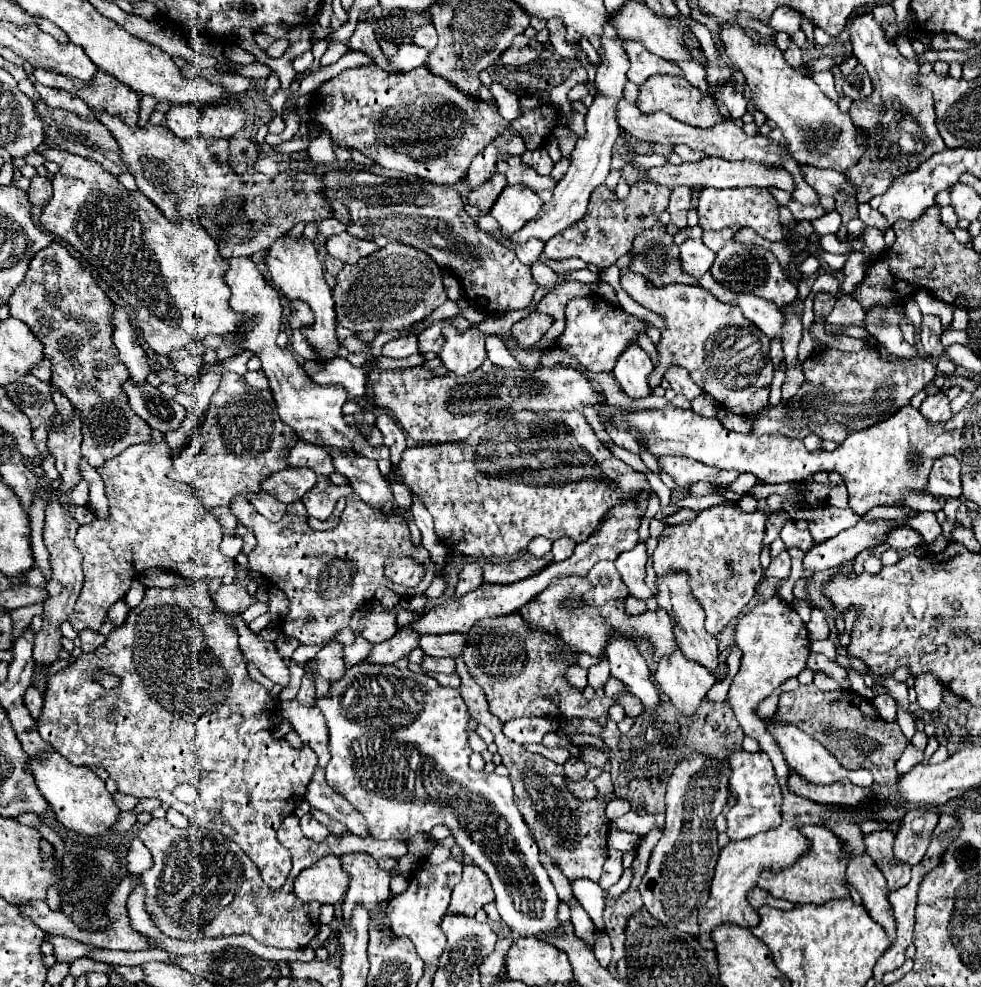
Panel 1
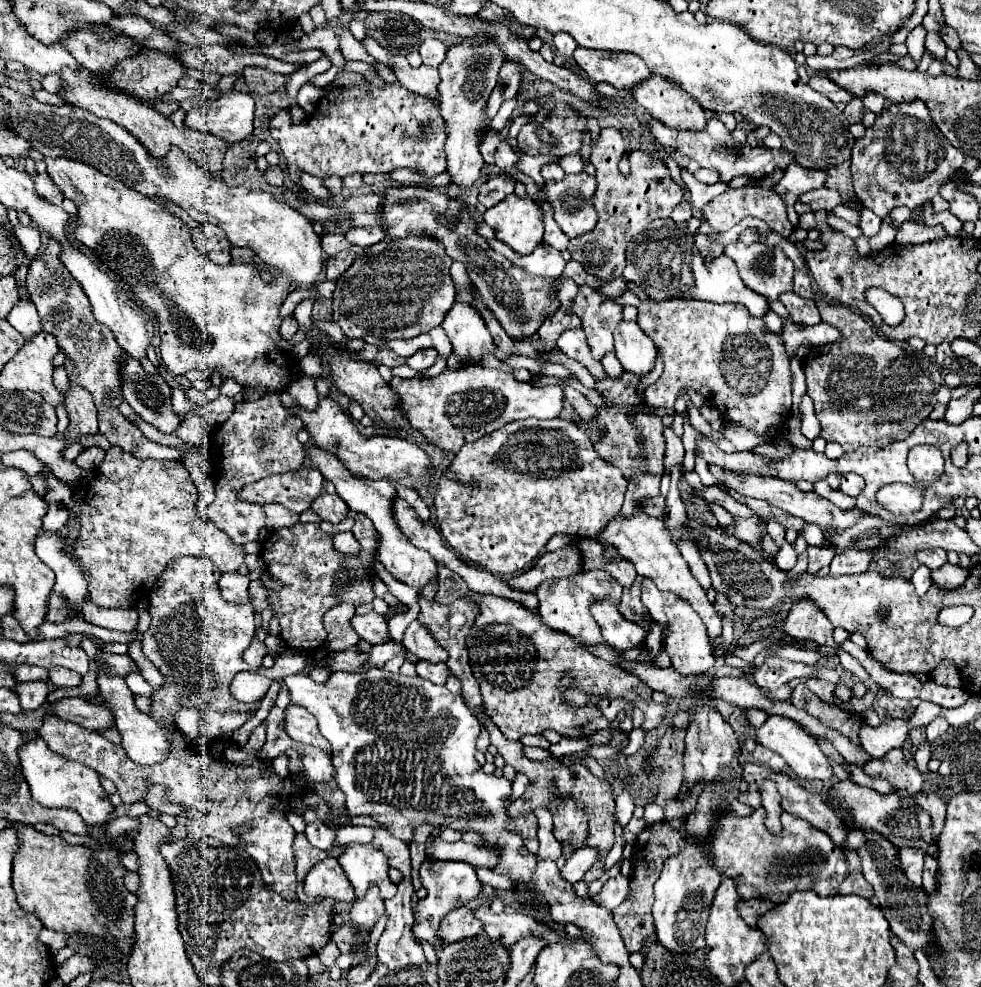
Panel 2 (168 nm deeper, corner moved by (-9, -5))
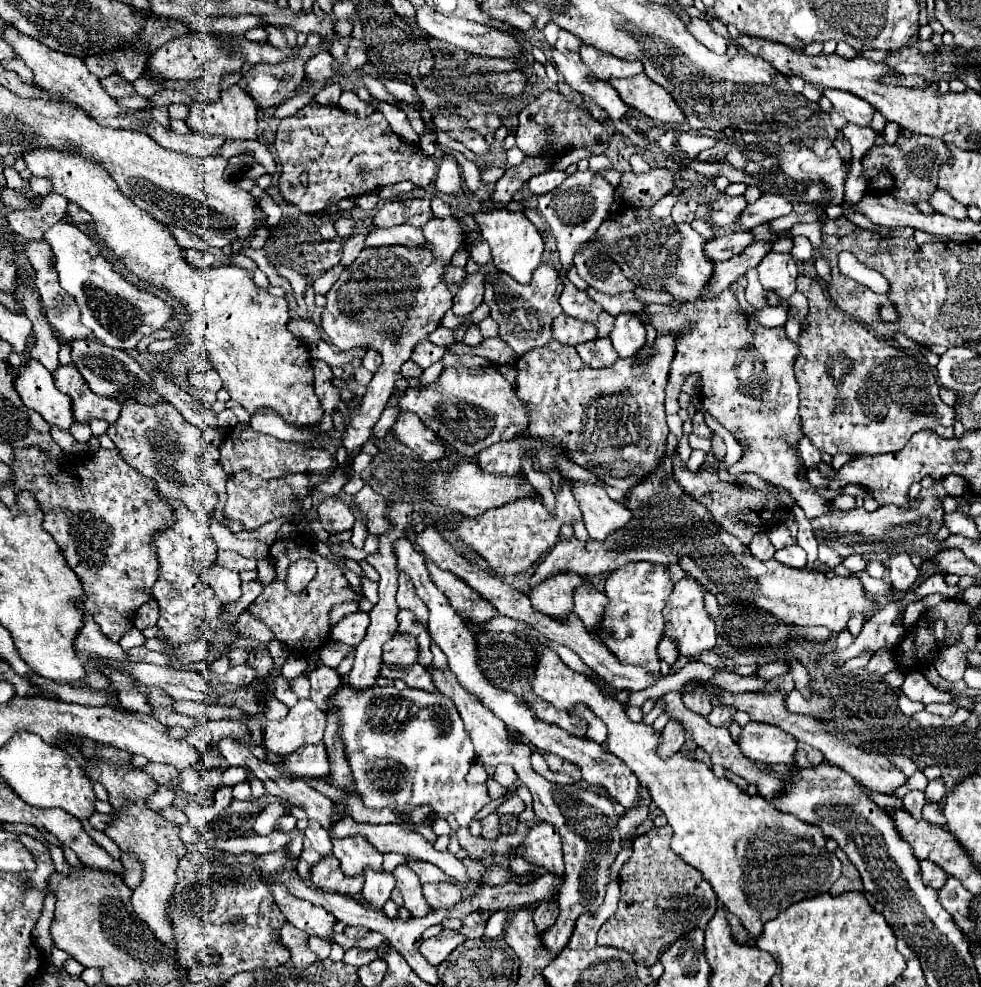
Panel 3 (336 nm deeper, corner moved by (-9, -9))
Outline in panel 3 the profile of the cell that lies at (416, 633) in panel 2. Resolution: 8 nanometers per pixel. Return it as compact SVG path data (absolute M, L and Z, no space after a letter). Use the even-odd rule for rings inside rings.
M396 632L392 636L392 640L388 640L384 644L384 662L386 664L414 664L420 656L420 648L418 642L412 634L406 632Z

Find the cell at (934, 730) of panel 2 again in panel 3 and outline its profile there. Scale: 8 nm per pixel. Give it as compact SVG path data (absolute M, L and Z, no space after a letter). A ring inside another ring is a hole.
M926 704L926 712L938 714L942 718L950 718L956 712L956 704Z

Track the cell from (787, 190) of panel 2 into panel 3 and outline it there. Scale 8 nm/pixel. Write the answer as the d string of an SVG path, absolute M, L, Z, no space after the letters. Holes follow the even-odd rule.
M762 194L754 204L750 204L744 210L744 216L740 216L740 228L754 228L762 222L780 218L780 216L788 216L792 212L792 204L782 196L782 194Z

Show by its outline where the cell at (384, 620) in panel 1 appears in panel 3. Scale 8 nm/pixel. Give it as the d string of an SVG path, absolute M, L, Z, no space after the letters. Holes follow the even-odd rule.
M354 612L354 614L348 614L344 620L340 620L330 636L338 642L344 642L348 646L358 646L364 636L366 636L366 630L368 630L368 624L370 624L370 616L366 612Z

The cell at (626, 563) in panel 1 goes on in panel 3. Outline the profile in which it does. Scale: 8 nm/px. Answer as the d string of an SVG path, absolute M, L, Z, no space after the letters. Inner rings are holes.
M686 576L674 586L670 598L666 600L662 614L664 614L664 622L666 622L664 624L664 636L668 636L670 640L676 642L678 652L682 656L696 658L700 652L716 646L714 622L710 620L710 616L704 610L704 592L702 592L702 586L694 578Z

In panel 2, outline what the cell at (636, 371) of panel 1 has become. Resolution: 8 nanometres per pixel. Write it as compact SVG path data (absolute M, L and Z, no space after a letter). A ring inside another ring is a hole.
M626 320L620 322L614 334L614 350L616 358L620 360L626 372L646 376L654 368L656 346L640 330L636 322L626 322Z

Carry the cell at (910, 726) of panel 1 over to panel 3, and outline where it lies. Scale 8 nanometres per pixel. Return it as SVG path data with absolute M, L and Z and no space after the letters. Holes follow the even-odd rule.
M926 800L924 808L922 808L922 818L924 818L924 820L928 820L930 824L944 826L944 816L942 816L942 812L940 812L940 808L938 808L938 804L936 804L936 802Z

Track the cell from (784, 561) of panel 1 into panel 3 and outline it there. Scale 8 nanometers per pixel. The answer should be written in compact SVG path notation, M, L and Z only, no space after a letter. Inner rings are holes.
M798 544L786 546L786 548L782 548L782 550L776 550L774 558L776 558L780 564L790 566L790 568L798 568L798 570L800 570L800 568L806 566L806 552L804 552Z

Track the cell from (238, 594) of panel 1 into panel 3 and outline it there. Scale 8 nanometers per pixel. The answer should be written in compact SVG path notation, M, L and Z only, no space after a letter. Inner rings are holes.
M218 564L208 570L206 574L202 574L202 580L206 586L210 586L216 594L216 598L226 604L226 602L236 602L242 596L242 588L240 588L240 574L236 570L228 570L228 568L220 568Z

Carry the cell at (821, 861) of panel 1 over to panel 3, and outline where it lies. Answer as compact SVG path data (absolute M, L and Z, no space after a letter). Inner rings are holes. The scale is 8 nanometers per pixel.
M530 640L530 642L534 644L534 648L538 652L536 672L534 672L534 680L532 680L534 692L558 710L568 710L576 702L582 702L600 720L606 722L606 726L608 726L608 740L606 740L608 752L616 754L628 766L632 766L640 784L648 788L652 800L668 818L668 824L674 830L672 850L676 854L680 854L680 858L684 858L684 862L688 862L690 866L694 866L702 872L702 876L712 884L718 900L744 922L744 928L752 934L752 938L758 938L758 934L762 932L762 924L766 920L774 918L776 914L780 914L782 910L786 910L794 902L828 892L830 886L840 878L842 862L836 858L834 852L830 852L826 848L826 838L824 838L820 826L802 822L794 814L776 810L772 806L772 802L768 802L766 798L748 796L728 778L724 778L724 776L716 778L714 772L706 764L696 762L692 756L676 752L668 760L660 760L656 754L656 746L660 742L660 736L654 734L652 726L646 726L644 722L638 722L638 724L632 722L626 716L624 706L618 700L602 694L600 688L588 676L570 670L558 658L558 654L552 652L550 648L546 648L534 640Z

